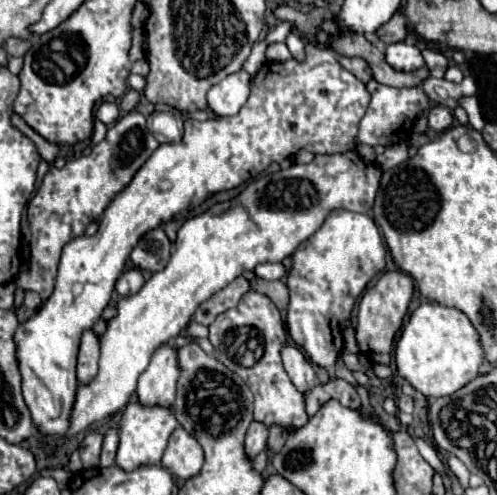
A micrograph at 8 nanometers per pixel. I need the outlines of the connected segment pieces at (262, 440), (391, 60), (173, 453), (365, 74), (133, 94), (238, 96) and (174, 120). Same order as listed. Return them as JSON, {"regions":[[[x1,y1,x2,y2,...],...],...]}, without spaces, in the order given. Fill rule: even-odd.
{"regions":[[[253,421,245,437,245,451,249,453,249,457,255,457,259,451,263,451,267,447,267,439,269,439,269,427,261,421]],[[407,41,387,45,385,59,391,67,395,67,399,71,415,71,415,69,425,65,419,47,413,43,407,43]],[[177,427,169,437,169,445,163,453,161,465,173,475,189,479,201,471,203,449,191,433,187,433,183,427]],[[339,57,339,63,347,69,347,71,351,71,357,79,361,79,363,83,369,83,371,79,373,79,373,73,371,73,371,69,369,69,369,65,367,65,367,61,363,61,363,59,349,59,349,57]],[[129,89,129,91,123,95,121,103,119,103,119,105,121,105,121,111,123,111,123,113,133,111,133,109,137,107,137,103,139,103,139,97,141,97,141,95,139,95,137,91,131,91,131,89]],[[245,71,233,73,213,85,207,93,207,105,213,113,227,117,239,113,251,91,251,75]],[[153,113,147,119,147,127,149,131,161,141,179,141,183,135,183,121,179,117,175,117,173,113]]]}

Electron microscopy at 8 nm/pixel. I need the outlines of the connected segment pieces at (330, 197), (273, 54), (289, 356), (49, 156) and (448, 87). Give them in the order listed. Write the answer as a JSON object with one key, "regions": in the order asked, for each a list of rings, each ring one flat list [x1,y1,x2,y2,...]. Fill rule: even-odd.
{"regions":[[[347,151,339,155,315,155,315,159,307,165,293,163,285,171,277,171,271,175,261,175,247,183,247,187,237,195,231,207,223,213,223,205,217,203,201,215,187,219,181,229,177,231,175,239,175,253,171,253,167,265,161,271,155,271,149,281,141,287,139,293,123,297,117,303,117,315,107,321,107,331,101,335,101,359,99,359,99,373,87,385,77,387,75,405,69,417,69,429,63,439,75,437,81,431,87,431,89,425,97,425,109,415,125,409,129,399,137,389,137,377,147,369,153,351,179,333,183,333,197,307,213,297,217,291,227,287,235,277,243,275,245,271,253,271,255,265,265,261,283,261,291,255,307,237,311,237,331,213,331,209,349,209,355,213,369,213,379,191,381,171,373,163,365,163,357,151]],[[273,43,267,47,267,61,281,63,281,61,289,61,289,59,293,59,293,55,289,53,285,43]],[[287,337,281,349,281,357,283,357,283,367,289,373,291,381,297,385,297,389,301,389,301,393,309,391,317,379,315,379,315,371,311,367,311,363,307,361,307,357,303,355,303,351]],[[13,113,13,125,15,125,17,129,21,129,21,133,25,133,25,135,37,145,41,157,43,157,47,163,53,163,53,161,55,161,55,157,57,157,59,151,61,151,61,145,59,145,59,143,51,143,51,141,47,141,45,137,41,137,35,129,31,129,31,127,29,127,19,115,15,115,15,113]],[[427,77,423,81,423,91,425,95,437,103,437,105,443,105,443,107,449,107,449,109,455,109,459,103,459,97,461,95,475,95,477,87,475,87,475,81,471,77,463,79,463,83,455,85,447,79,435,79,435,77]]]}

